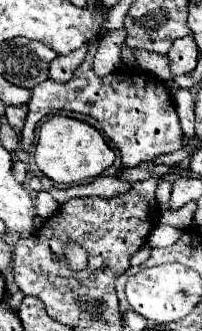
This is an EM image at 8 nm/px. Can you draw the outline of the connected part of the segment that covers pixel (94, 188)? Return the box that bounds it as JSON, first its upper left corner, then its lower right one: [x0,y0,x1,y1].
[49,176,133,204]

